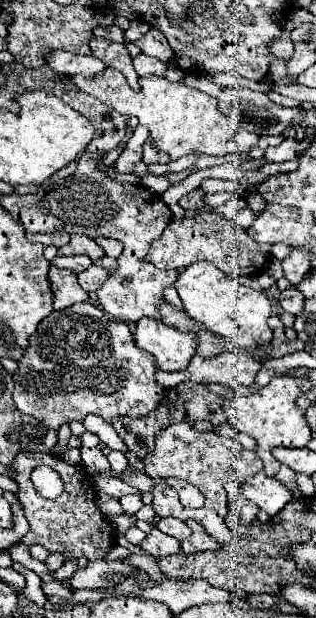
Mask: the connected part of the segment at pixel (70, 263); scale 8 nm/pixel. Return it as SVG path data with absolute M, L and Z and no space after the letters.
M78 255L76 257L54 257L50 263L54 267L58 267L58 269L70 269L74 273L80 273L80 271L84 271L84 269L88 269L92 265L90 259L78 257Z

